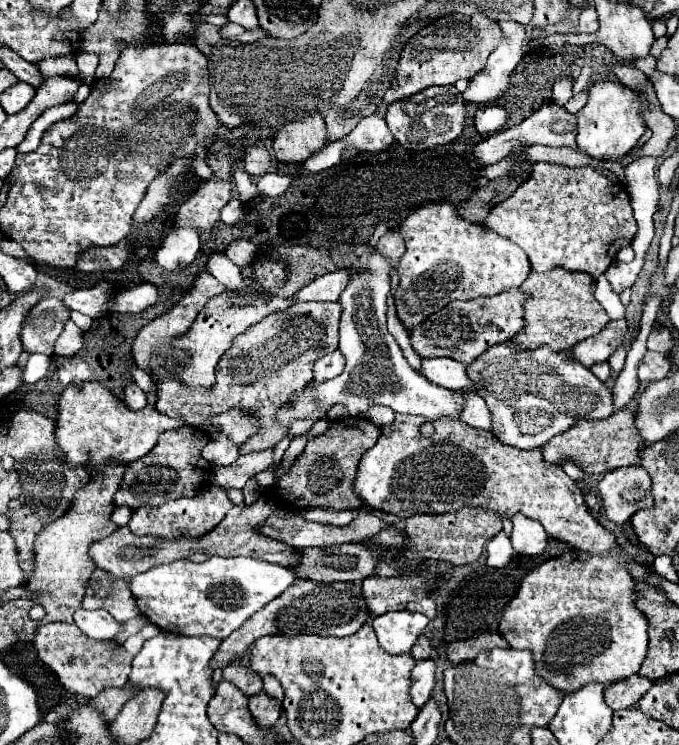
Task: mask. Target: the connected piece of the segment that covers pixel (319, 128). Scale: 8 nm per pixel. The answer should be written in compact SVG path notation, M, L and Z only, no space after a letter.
M319 113L313 115L305 115L303 119L295 119L289 123L283 123L277 127L277 131L271 137L273 141L273 153L277 157L277 161L285 161L285 163L303 163L307 157L319 153L325 147L325 123L323 117Z

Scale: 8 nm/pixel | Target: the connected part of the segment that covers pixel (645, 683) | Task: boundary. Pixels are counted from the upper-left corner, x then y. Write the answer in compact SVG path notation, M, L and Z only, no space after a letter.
M631 675L629 679L613 683L611 687L605 689L605 703L609 703L609 707L613 711L629 709L629 707L637 705L641 695L645 695L645 691L649 691L651 685L653 683L649 679L639 677L639 675Z

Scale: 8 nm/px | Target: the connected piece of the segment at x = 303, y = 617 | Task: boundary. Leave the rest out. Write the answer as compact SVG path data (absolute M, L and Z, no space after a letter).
M297 579L285 595L279 595L273 599L273 603L267 603L253 615L253 619L247 619L229 639L223 639L215 659L213 669L225 667L227 663L233 663L237 657L243 655L243 651L259 637L263 635L299 635L299 633L315 633L315 635L335 635L335 637L347 637L361 629L361 625L369 619L367 603L361 593L361 583L315 583L309 579Z

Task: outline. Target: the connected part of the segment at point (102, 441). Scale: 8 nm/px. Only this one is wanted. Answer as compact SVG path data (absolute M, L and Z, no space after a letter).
M83 383L65 387L59 399L59 419L57 419L57 443L67 457L69 465L79 465L89 469L101 469L107 465L129 463L151 451L161 433L187 425L185 419L167 417L159 413L153 405L141 411L131 411L101 383Z

